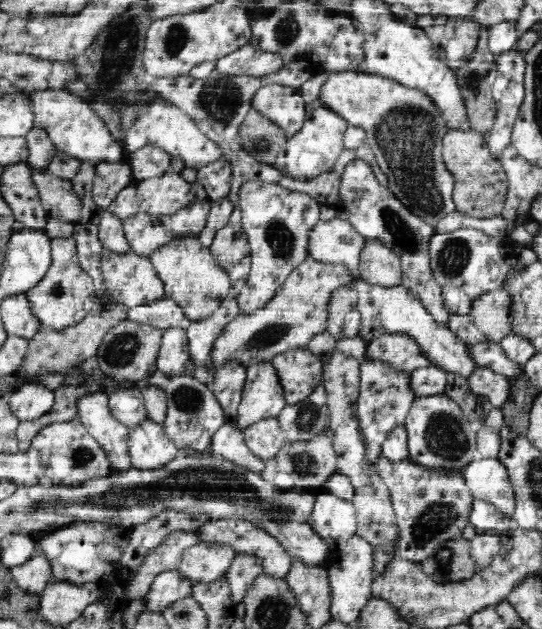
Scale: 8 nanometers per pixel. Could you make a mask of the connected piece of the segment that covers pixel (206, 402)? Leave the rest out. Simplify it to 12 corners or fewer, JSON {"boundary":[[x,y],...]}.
{"boundary":[[157,370],[160,424],[178,449],[203,454],[224,424],[217,398],[194,377]]}

